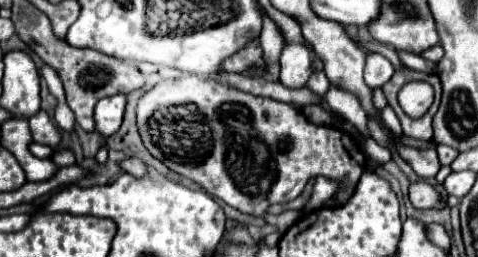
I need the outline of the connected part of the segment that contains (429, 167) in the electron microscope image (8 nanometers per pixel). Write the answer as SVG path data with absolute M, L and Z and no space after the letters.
M397 144L397 150L401 152L403 160L409 162L409 164L413 166L413 170L415 170L421 178L425 178L425 180L427 180L427 178L433 178L433 176L439 172L439 168L441 168L435 148L431 148L431 152L417 152L417 150L413 150L413 148L407 148L407 146Z

